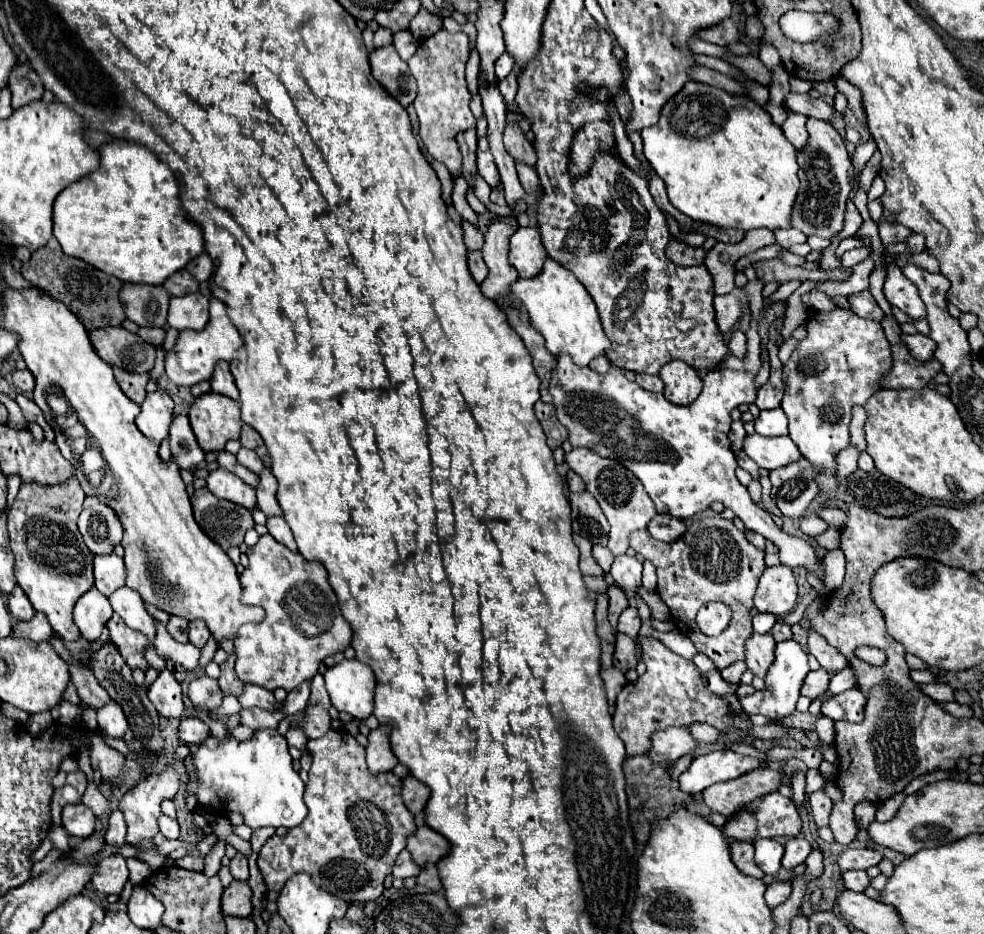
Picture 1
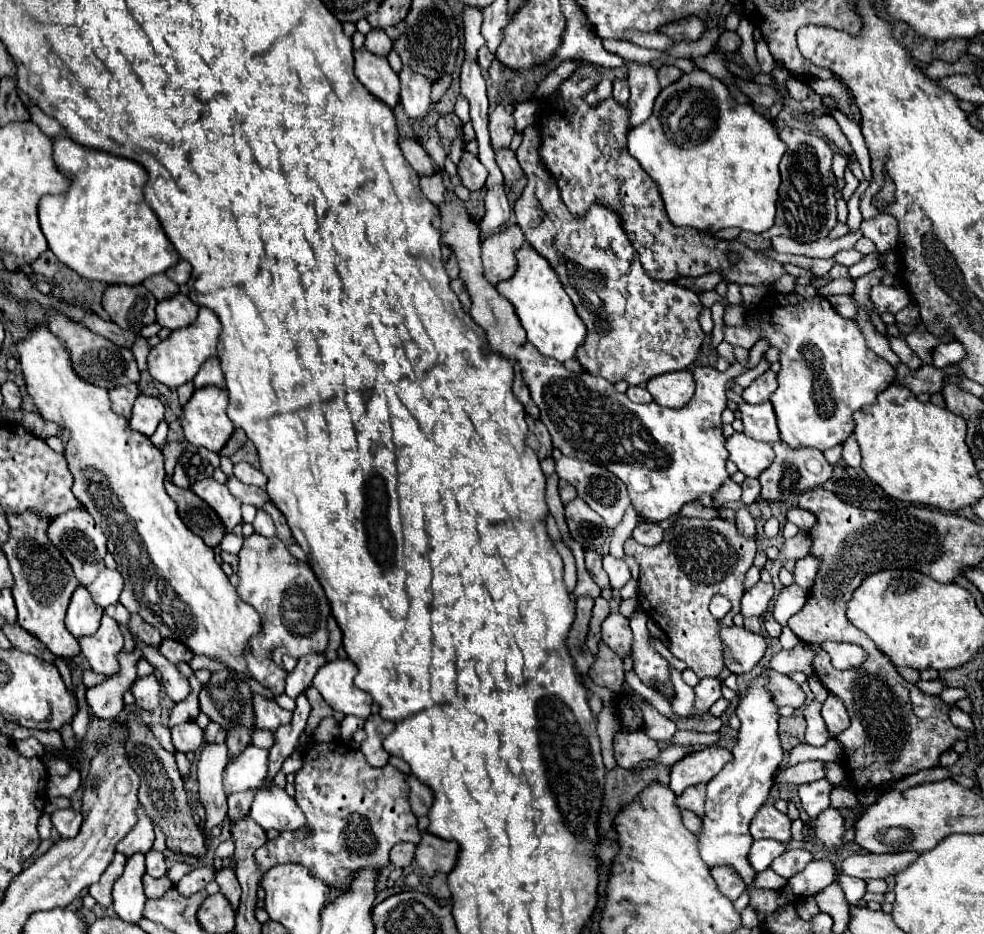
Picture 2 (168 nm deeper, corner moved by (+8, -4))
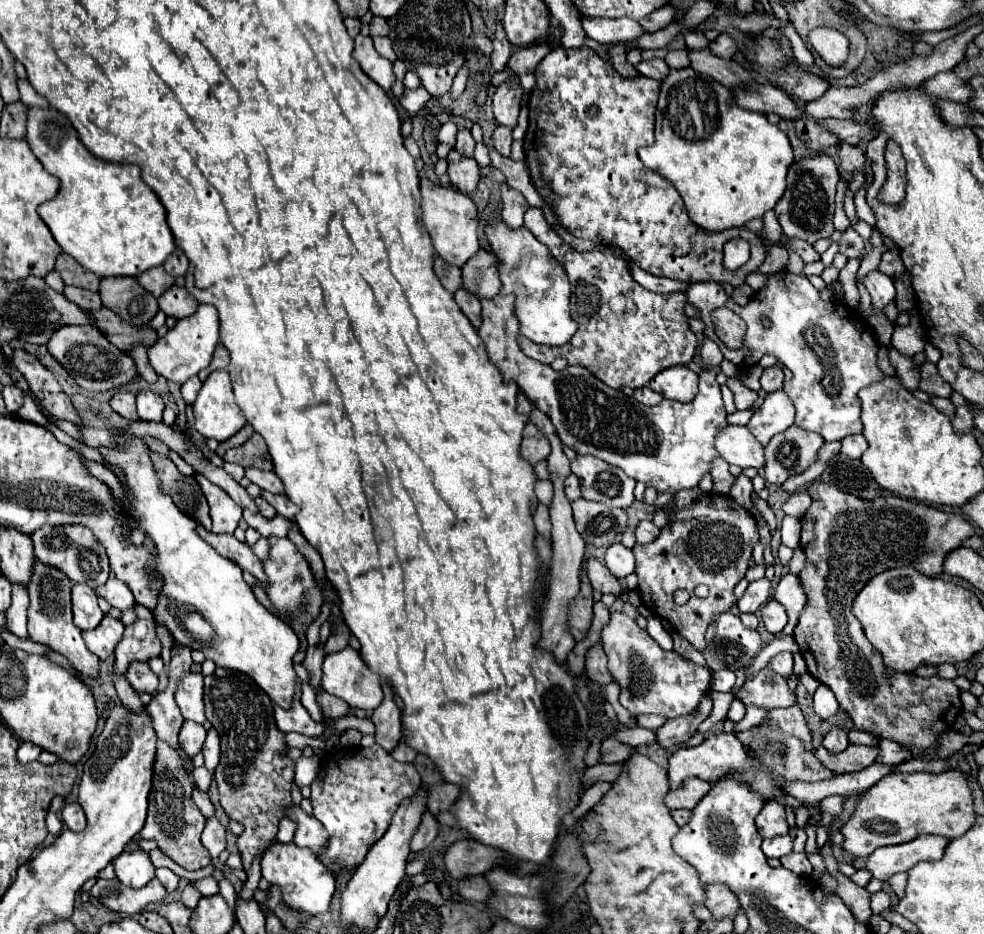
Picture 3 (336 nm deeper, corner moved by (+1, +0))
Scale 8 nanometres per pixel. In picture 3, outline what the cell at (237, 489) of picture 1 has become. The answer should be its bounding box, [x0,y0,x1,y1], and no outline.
[195,474,243,534]

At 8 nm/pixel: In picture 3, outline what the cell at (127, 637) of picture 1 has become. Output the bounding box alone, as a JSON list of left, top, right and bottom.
[83,616,123,660]

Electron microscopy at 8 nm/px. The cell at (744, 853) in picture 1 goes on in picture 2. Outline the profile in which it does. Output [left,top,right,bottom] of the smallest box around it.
[712,866,746,898]

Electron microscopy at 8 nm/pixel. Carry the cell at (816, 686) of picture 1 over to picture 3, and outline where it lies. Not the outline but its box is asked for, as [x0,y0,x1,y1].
[735,668,797,708]

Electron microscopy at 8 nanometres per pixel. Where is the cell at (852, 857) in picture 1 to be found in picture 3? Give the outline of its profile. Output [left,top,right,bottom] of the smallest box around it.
[865,834,949,882]

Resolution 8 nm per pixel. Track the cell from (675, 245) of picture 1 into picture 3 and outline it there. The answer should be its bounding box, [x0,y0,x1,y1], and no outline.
[523,46,767,288]

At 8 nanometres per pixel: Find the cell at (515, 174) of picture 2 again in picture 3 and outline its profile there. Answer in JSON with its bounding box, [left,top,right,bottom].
[493,126,511,156]

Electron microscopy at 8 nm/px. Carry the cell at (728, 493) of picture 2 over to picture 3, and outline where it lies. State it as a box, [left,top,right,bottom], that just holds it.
[711,458,735,494]

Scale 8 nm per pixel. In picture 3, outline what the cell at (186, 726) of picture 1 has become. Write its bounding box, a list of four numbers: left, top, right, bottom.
[179,722,205,758]

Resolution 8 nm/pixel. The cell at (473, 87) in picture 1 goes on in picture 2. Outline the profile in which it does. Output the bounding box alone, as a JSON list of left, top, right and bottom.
[454,94,470,124]

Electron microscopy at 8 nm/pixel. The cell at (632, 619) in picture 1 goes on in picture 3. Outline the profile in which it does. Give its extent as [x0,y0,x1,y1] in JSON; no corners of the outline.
[601,612,711,720]

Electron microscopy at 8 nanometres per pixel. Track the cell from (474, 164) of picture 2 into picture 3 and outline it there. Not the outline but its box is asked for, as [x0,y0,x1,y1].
[447,150,479,194]

